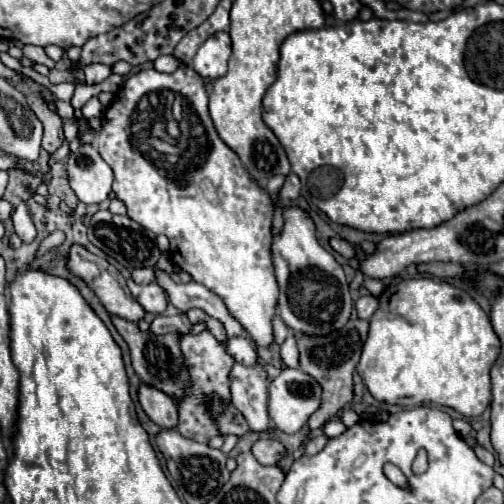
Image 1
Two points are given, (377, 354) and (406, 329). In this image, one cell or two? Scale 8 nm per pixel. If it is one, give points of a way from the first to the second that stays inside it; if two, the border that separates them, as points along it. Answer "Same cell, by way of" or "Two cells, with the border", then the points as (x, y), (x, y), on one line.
Same cell, by way of (384, 327)

